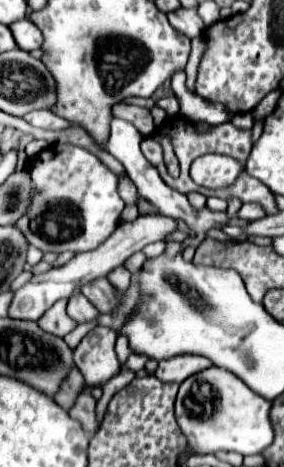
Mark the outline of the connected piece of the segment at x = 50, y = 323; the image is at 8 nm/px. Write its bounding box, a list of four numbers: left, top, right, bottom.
[37,300,77,338]

